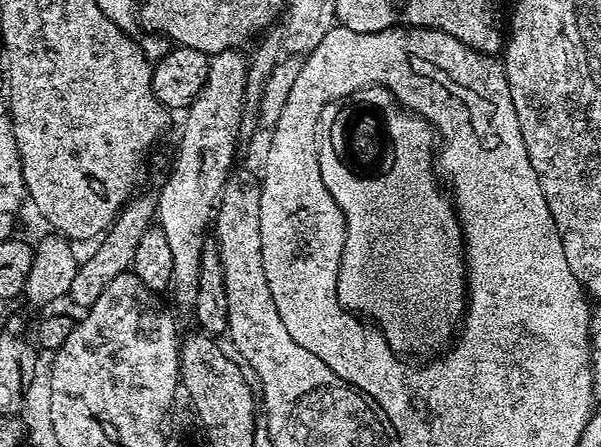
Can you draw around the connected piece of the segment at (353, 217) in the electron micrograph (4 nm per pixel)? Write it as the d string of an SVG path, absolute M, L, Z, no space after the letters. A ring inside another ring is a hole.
M380 85L362 89L362 97L366 97L366 101L374 101L374 105L382 105L382 109L390 113L390 133L394 133L394 139L380 139L376 133L378 125L366 119L356 129L358 135L342 131L342 151L338 151L338 157L334 157L330 141L320 141L318 146L324 187L328 187L346 220L342 266L338 272L338 302L351 313L372 319L373 324L382 330L393 352L406 355L411 349L414 353L433 354L455 336L468 304L468 266L462 222L458 220L458 210L444 192L436 172L436 134L432 126L417 113L399 105L390 90ZM394 141L398 141L398 161L394 161L390 177L382 177L382 181L358 181L376 179L376 173L384 171L378 161L386 147L394 147Z

